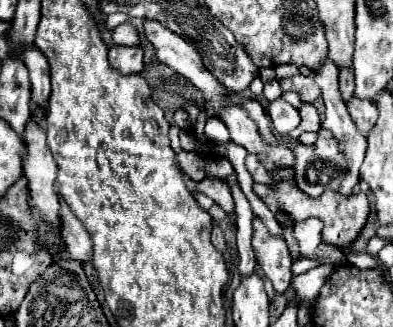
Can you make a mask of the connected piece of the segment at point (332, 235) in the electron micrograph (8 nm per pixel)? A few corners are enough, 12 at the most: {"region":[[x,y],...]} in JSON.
{"region":[[291,182],[253,184],[273,214],[323,222],[321,238],[349,246],[367,222],[365,194],[307,198]]}

